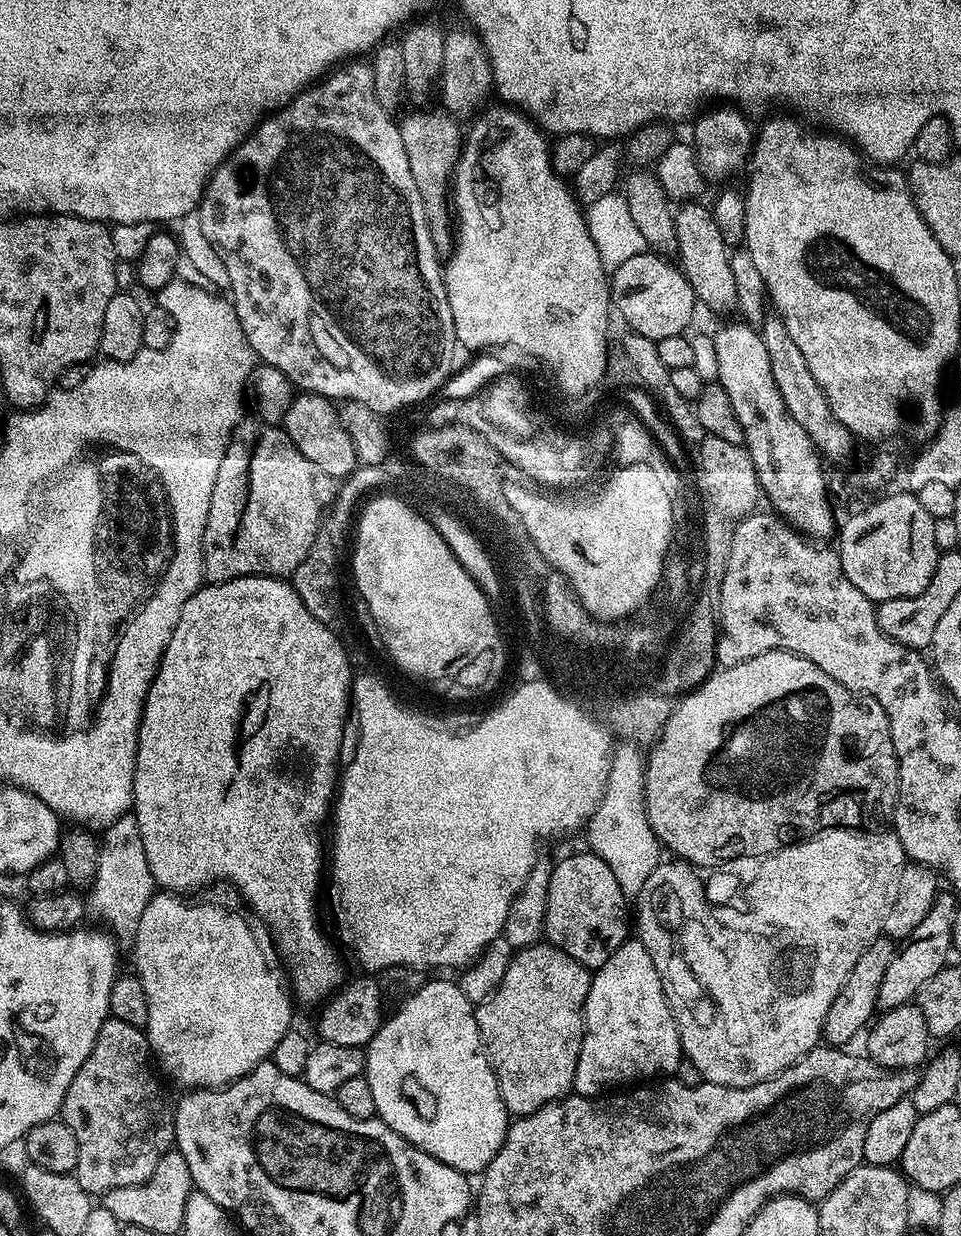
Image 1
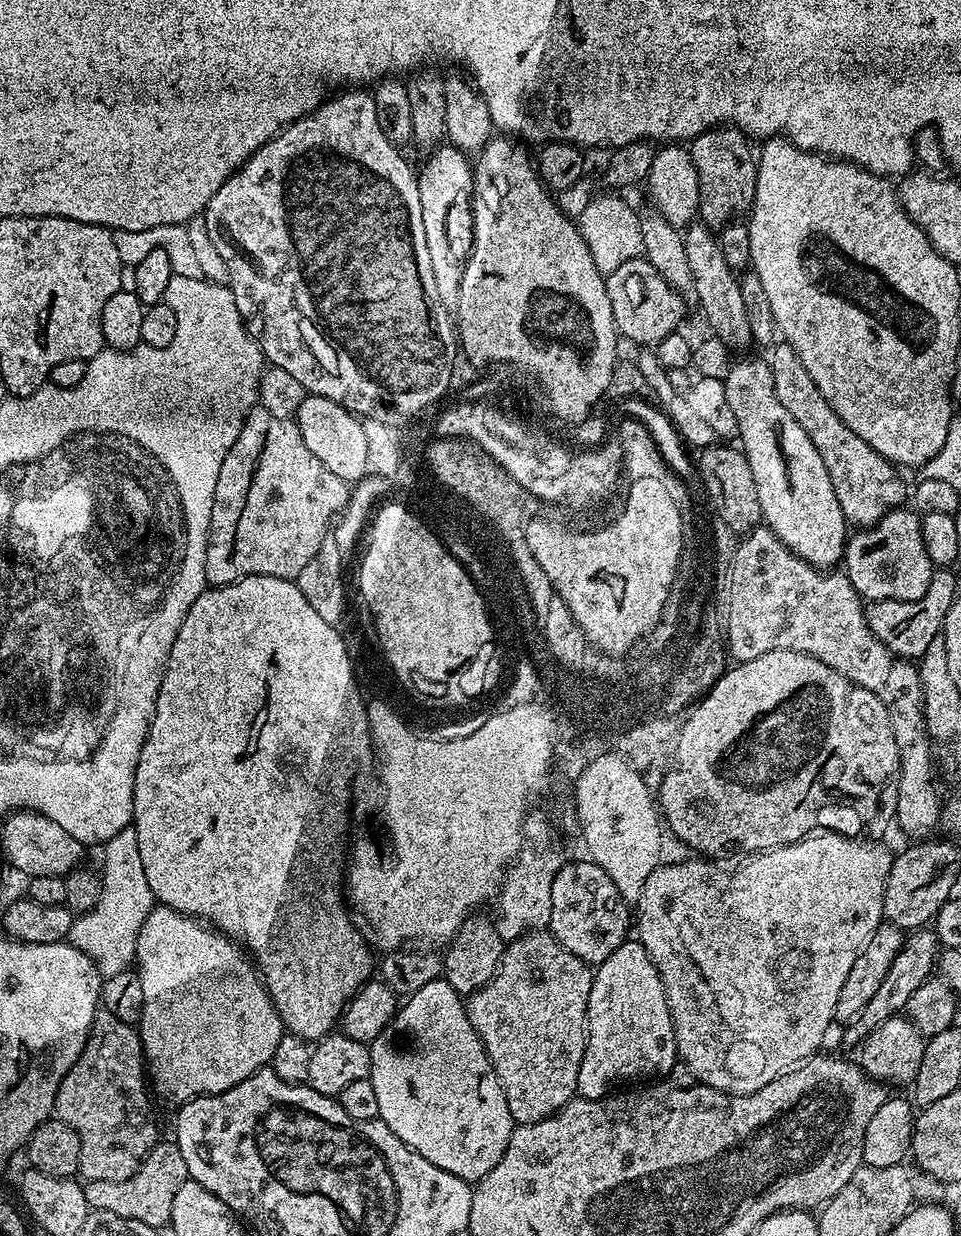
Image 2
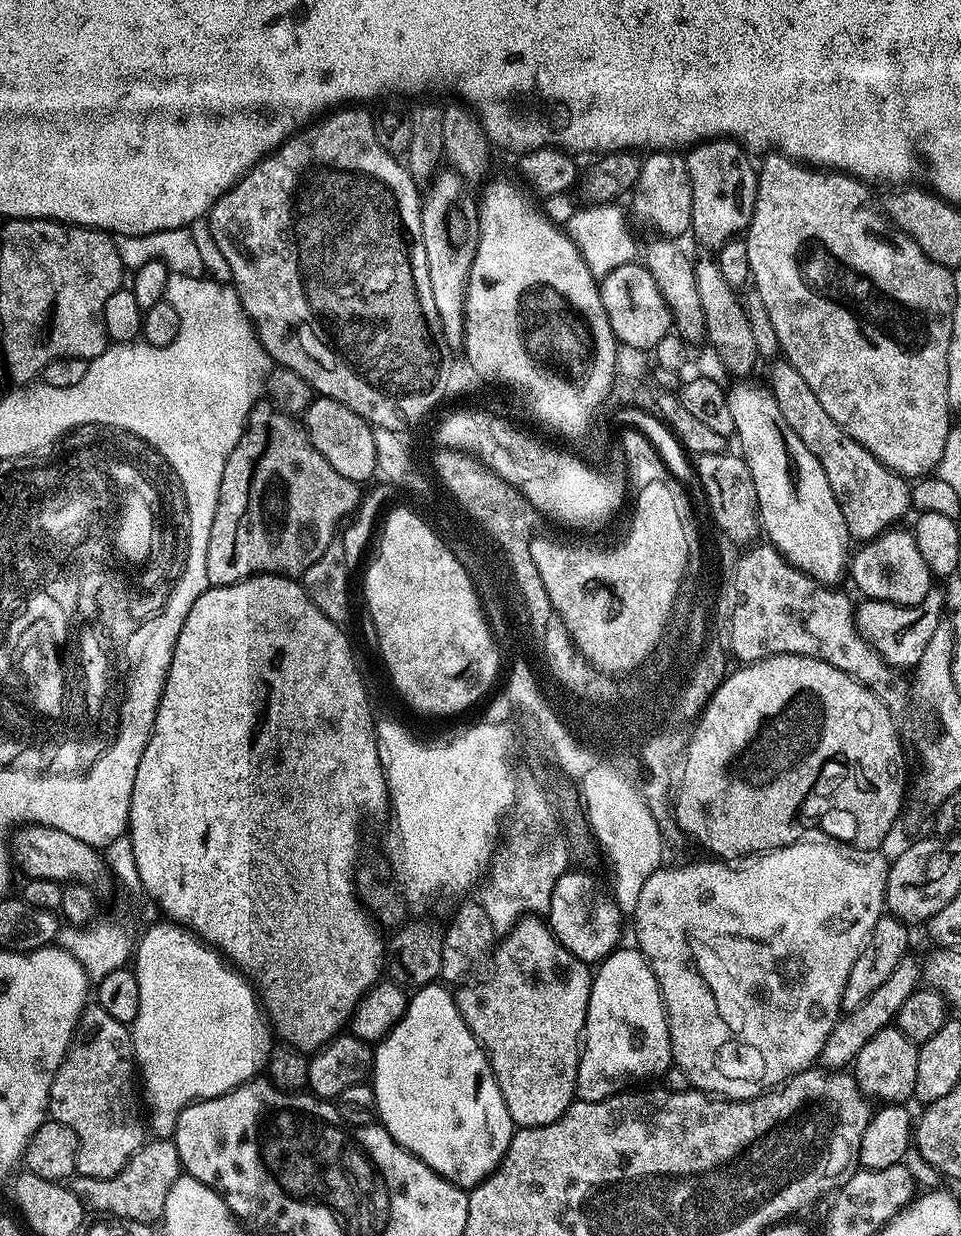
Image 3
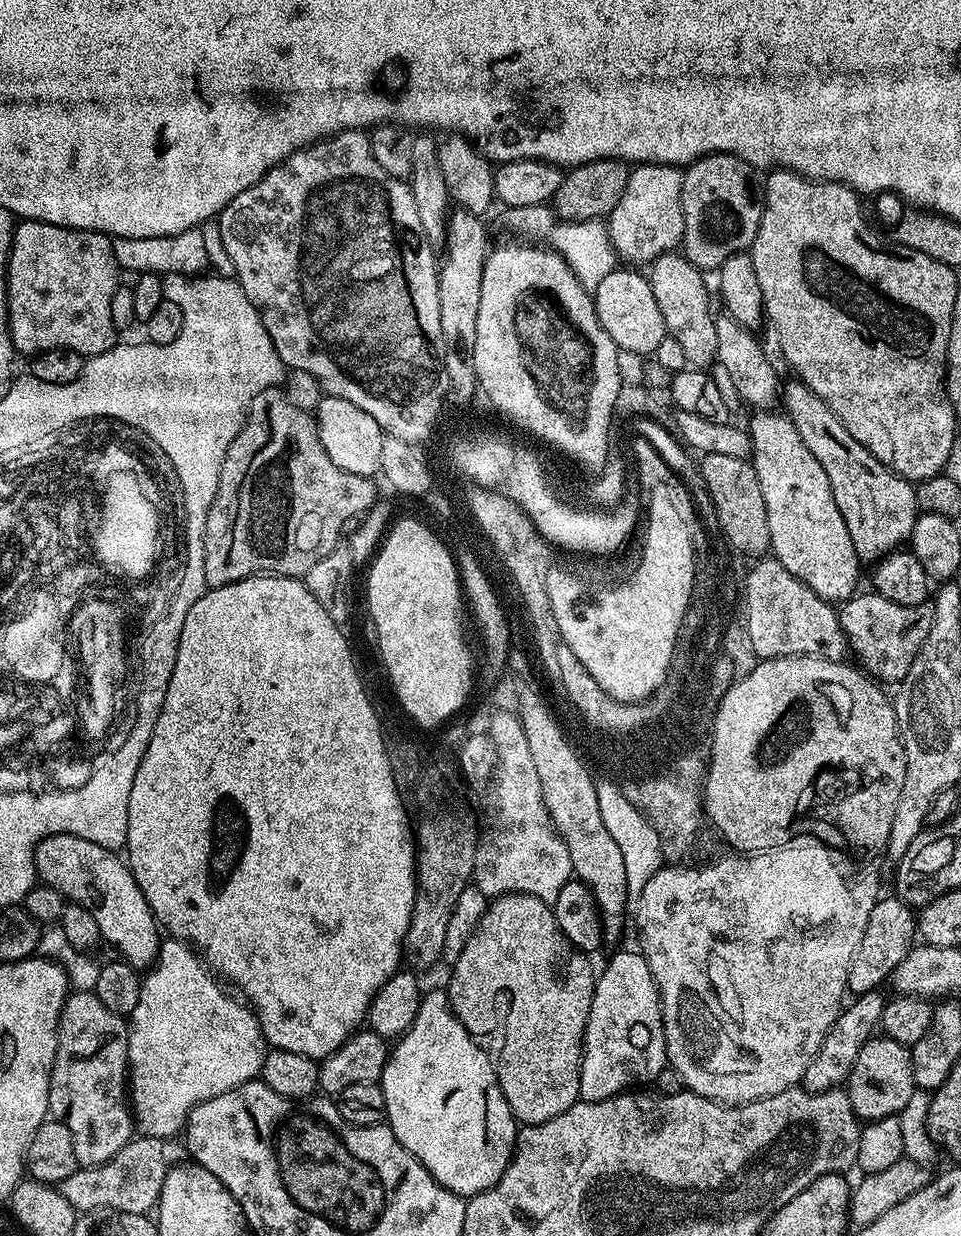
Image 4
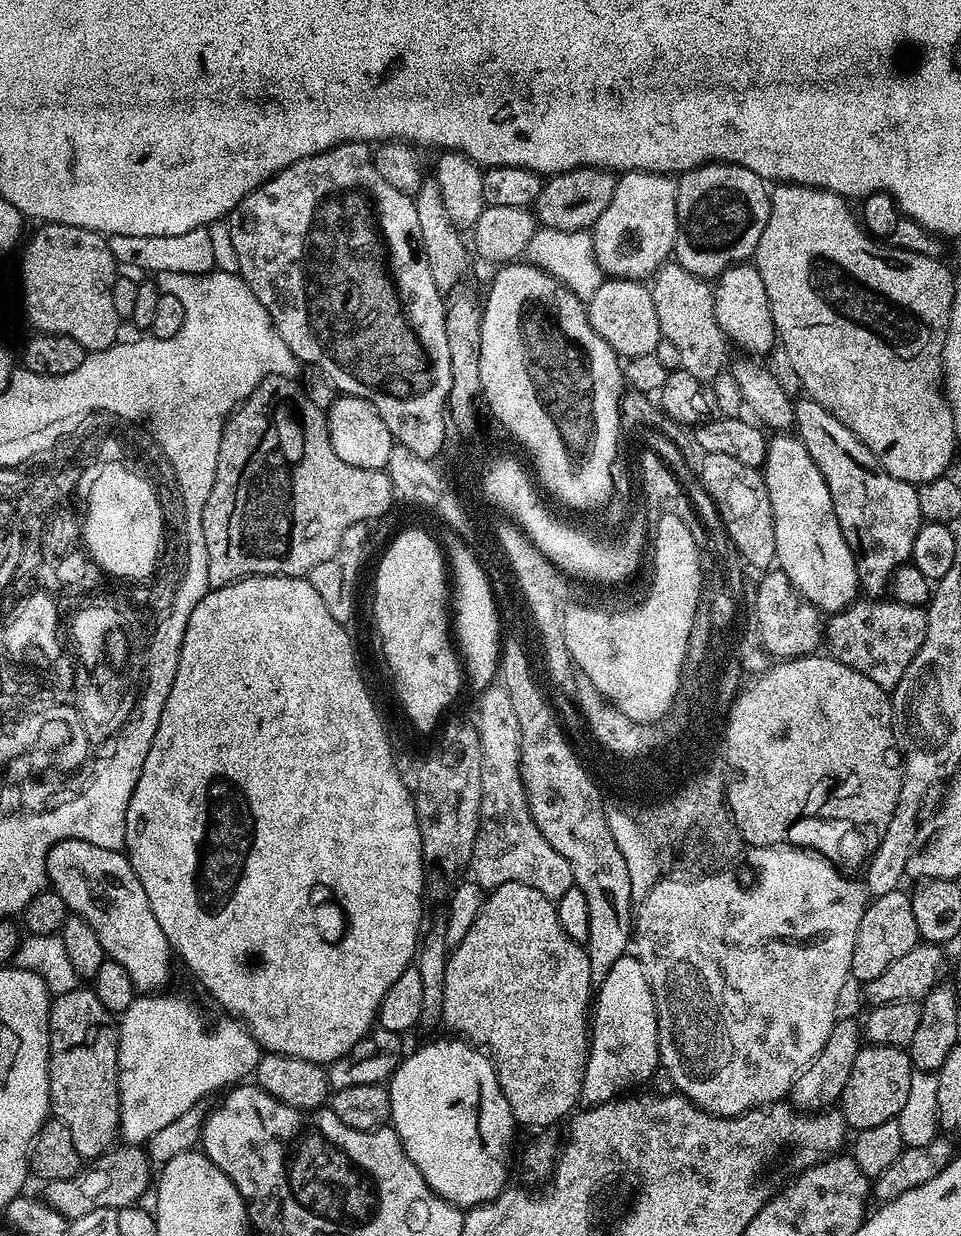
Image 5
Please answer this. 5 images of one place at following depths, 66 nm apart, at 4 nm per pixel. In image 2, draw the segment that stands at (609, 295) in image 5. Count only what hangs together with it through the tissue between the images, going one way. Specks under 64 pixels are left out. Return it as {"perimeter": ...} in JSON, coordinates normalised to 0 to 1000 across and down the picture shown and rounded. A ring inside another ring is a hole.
{"perimeter":[[[663,209],[656,212],[647,212],[643,218],[632,221],[633,241],[635,251],[641,261],[642,269],[666,280],[682,280],[693,273],[693,270],[704,268],[709,265],[708,258],[712,256],[713,244],[708,237],[699,234],[676,215],[676,212]]]}

